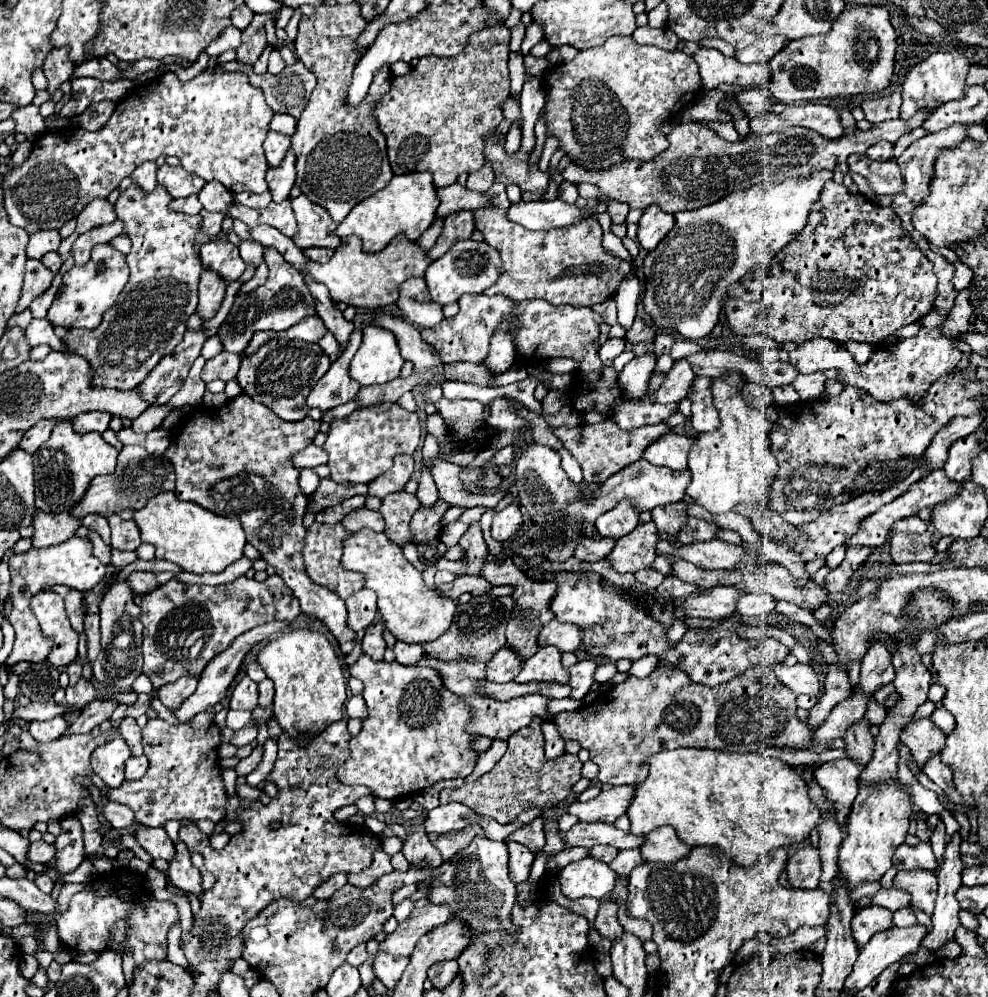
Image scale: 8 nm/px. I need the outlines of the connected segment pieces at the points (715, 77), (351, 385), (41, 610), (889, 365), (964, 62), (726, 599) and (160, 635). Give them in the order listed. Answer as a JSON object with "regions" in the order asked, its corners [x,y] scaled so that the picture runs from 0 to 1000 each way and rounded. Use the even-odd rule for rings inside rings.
{"regions":[[[[710,48],[701,54],[707,64],[707,74],[712,78],[712,88],[722,90],[728,84],[740,84],[744,88],[762,88],[762,86],[778,86],[780,68],[778,62],[766,64],[750,64],[744,58],[732,56],[728,50]]],[[[365,331],[355,333],[351,349],[345,353],[345,357],[335,365],[331,375],[319,385],[319,389],[311,397],[313,409],[323,409],[323,411],[331,413],[361,397],[365,387],[353,377],[353,361],[359,357],[359,353],[365,345],[365,339],[367,339]]],[[[44,592],[37,598],[33,598],[31,610],[46,638],[50,638],[56,644],[48,664],[62,670],[78,662],[78,636],[74,634],[74,630],[70,630],[64,600],[56,594]]],[[[932,329],[926,339],[910,341],[904,347],[892,347],[882,355],[882,359],[873,367],[869,367],[865,359],[849,343],[843,343],[837,339],[823,339],[819,343],[813,343],[799,357],[801,357],[801,365],[811,375],[833,373],[833,371],[845,369],[849,373],[847,375],[849,385],[873,389],[890,403],[900,403],[900,401],[910,401],[910,399],[922,399],[926,403],[932,401],[932,397],[936,397],[940,387],[950,377],[967,369],[969,363],[973,361],[973,353],[965,347],[961,339],[954,337],[950,329],[946,331]]],[[[948,52],[948,54],[942,54],[936,62],[928,64],[914,82],[912,120],[920,120],[928,112],[934,112],[934,110],[944,112],[948,106],[961,102],[959,96],[971,96],[973,98],[975,88],[977,88],[977,76],[979,76],[979,70],[982,66],[981,60],[971,52]]],[[[726,588],[718,596],[703,596],[695,604],[691,604],[695,616],[699,620],[718,620],[730,622],[740,618],[746,612],[746,602],[754,594],[744,588]]],[[[276,576],[266,584],[252,582],[248,578],[242,578],[240,582],[232,586],[222,588],[193,588],[179,580],[163,586],[151,596],[137,596],[137,606],[143,610],[141,622],[145,624],[145,676],[155,684],[155,690],[161,692],[163,688],[181,682],[183,678],[197,678],[201,680],[205,670],[212,666],[214,660],[224,656],[234,648],[234,644],[264,626],[278,624],[278,622],[299,622],[305,614],[303,602],[297,598],[297,594],[288,588],[284,578]]]]}

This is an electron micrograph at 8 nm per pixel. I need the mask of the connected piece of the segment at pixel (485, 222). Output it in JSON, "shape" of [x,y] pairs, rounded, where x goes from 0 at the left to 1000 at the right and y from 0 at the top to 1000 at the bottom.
{"shape":[[[499,184],[493,191],[493,199],[499,201],[497,207],[479,211],[479,217],[483,231],[491,237],[491,243],[507,255],[507,277],[489,295],[509,295],[523,305],[537,299],[550,299],[556,305],[576,305],[588,309],[612,303],[624,293],[627,283],[641,273],[641,265],[610,251],[610,229],[602,219],[592,219],[590,223],[582,223],[568,231],[537,232],[513,221],[513,208],[517,204],[512,186]]]}

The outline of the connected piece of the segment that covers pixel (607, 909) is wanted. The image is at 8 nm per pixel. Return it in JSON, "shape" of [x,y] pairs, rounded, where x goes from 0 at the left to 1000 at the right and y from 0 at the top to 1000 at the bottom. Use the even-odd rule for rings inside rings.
{"shape":[[[608,903],[606,917],[602,923],[602,933],[618,945],[622,945],[631,937],[631,931],[624,925],[624,907],[616,907],[616,905]]]}

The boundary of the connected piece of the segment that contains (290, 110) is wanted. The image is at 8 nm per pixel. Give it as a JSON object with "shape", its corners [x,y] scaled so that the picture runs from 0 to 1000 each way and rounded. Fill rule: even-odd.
{"shape":[[[236,60],[222,64],[228,71],[243,71],[251,75],[254,86],[262,86],[268,94],[272,108],[278,114],[295,114],[299,118],[309,110],[315,92],[319,88],[319,76],[303,60],[297,66],[290,66],[284,74],[258,74],[255,66]]]}

